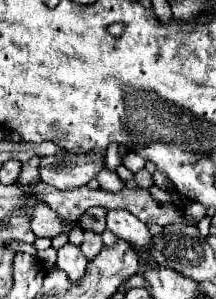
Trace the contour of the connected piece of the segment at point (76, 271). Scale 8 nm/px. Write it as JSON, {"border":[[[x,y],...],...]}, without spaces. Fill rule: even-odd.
{"border":[[[65,244],[63,248],[57,250],[57,254],[59,254],[57,266],[59,266],[61,270],[65,270],[71,280],[79,280],[79,278],[85,274],[87,260],[85,260],[83,252],[79,250],[79,246],[75,246],[75,244]]]}

